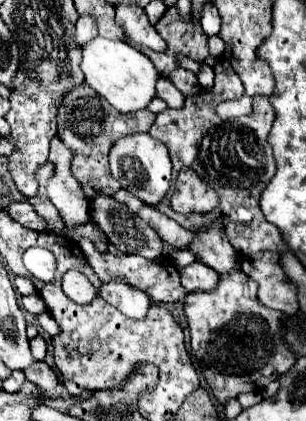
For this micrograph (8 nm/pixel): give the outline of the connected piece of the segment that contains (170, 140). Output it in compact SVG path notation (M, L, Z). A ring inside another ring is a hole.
M226 61L226 69L216 69L216 87L214 91L202 91L198 97L188 97L182 109L166 109L164 113L160 113L154 121L154 125L150 127L150 135L160 139L168 151L170 151L170 159L172 159L172 169L174 169L174 179L180 173L182 167L192 167L210 187L216 189L216 193L220 195L220 205L218 209L210 211L210 213L192 213L192 215L178 215L170 209L170 205L166 201L154 205L158 211L162 211L164 215L172 217L174 221L178 221L182 227L188 229L204 229L208 227L212 221L222 221L228 241L234 245L234 249L238 249L242 255L254 255L260 251L274 251L274 253L284 253L288 247L282 241L282 235L278 231L278 227L274 227L272 223L268 223L260 211L260 193L264 191L264 187L270 183L270 179L276 173L276 163L272 157L272 147L268 145L268 131L272 127L274 121L274 109L266 97L266 115L262 115L262 111L254 111L248 117L240 117L234 119L232 125L230 121L222 121L216 115L216 105L220 101L226 99L238 99L244 93L242 81L236 75L236 71L230 67L230 63Z

